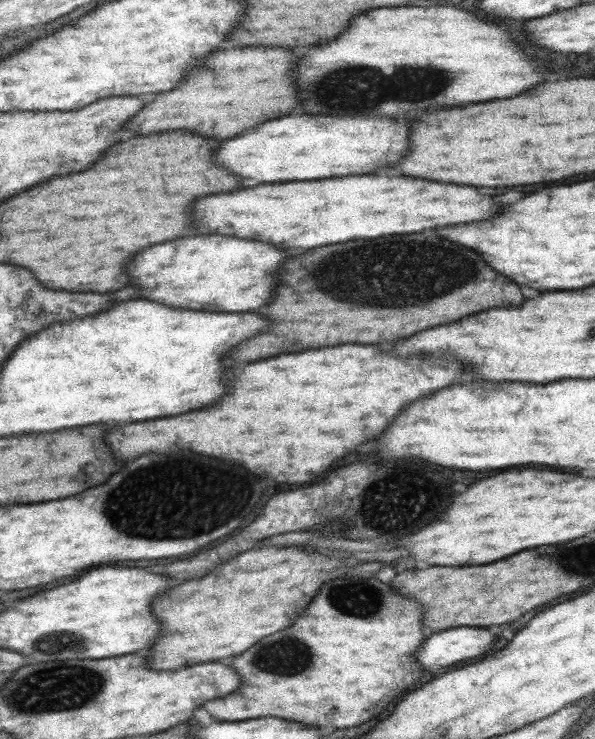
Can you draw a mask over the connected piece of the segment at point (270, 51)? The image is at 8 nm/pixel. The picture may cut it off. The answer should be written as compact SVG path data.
M249 46L215 50L205 64L197 68L197 72L191 70L179 86L171 92L159 94L153 102L147 102L143 112L133 116L133 130L141 136L165 130L189 130L221 140L233 138L267 120L285 116L299 104L295 86L289 78L289 70L297 60L299 56L289 48Z

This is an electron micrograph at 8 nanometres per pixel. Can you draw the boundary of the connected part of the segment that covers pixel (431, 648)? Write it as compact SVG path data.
M447 628L435 636L429 636L425 644L421 644L421 648L415 652L415 658L425 670L435 664L451 666L467 658L483 656L493 642L495 636L485 628Z

